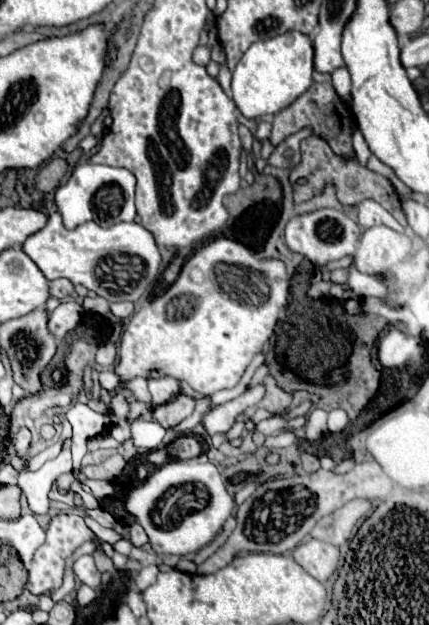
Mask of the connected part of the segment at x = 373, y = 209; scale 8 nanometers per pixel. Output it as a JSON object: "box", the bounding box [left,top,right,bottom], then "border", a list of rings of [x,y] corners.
{"box":[359,199,403,231],"border":[[[365,199],[359,203],[359,223],[363,227],[371,227],[371,225],[387,225],[395,231],[403,231],[403,227],[395,221],[395,217],[383,209],[377,201],[373,199]]]}

